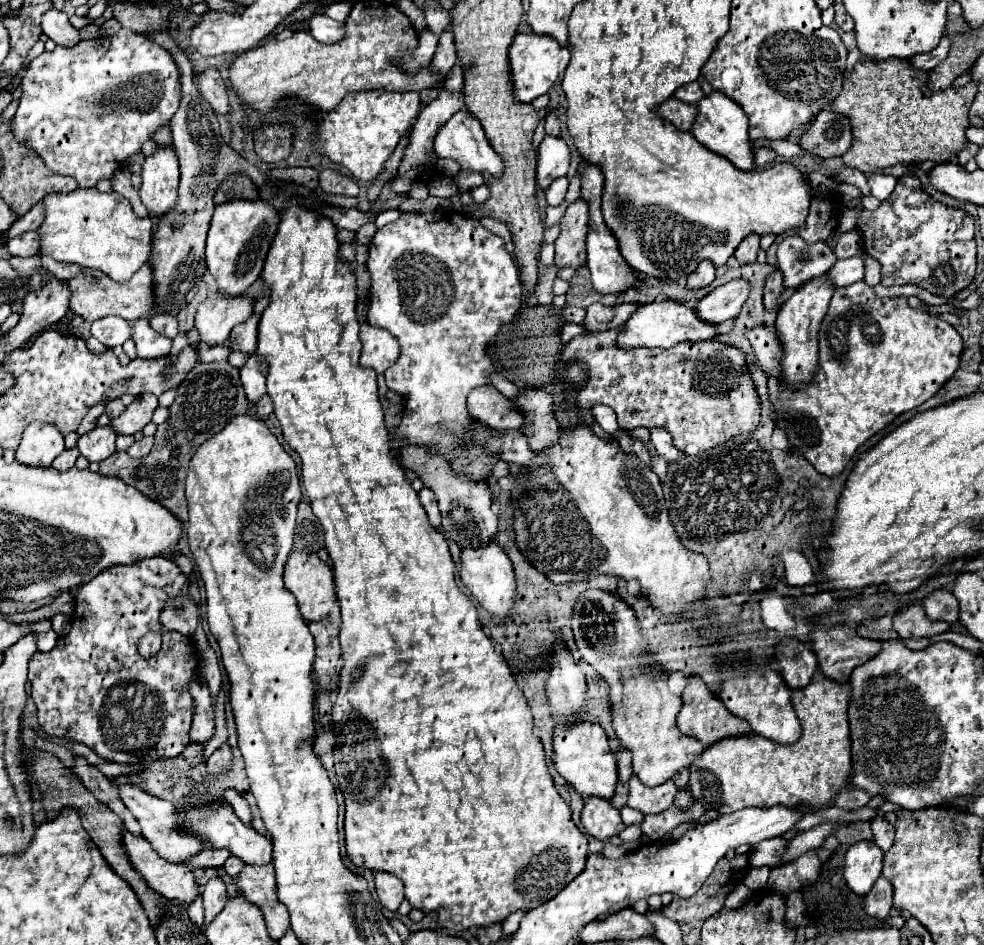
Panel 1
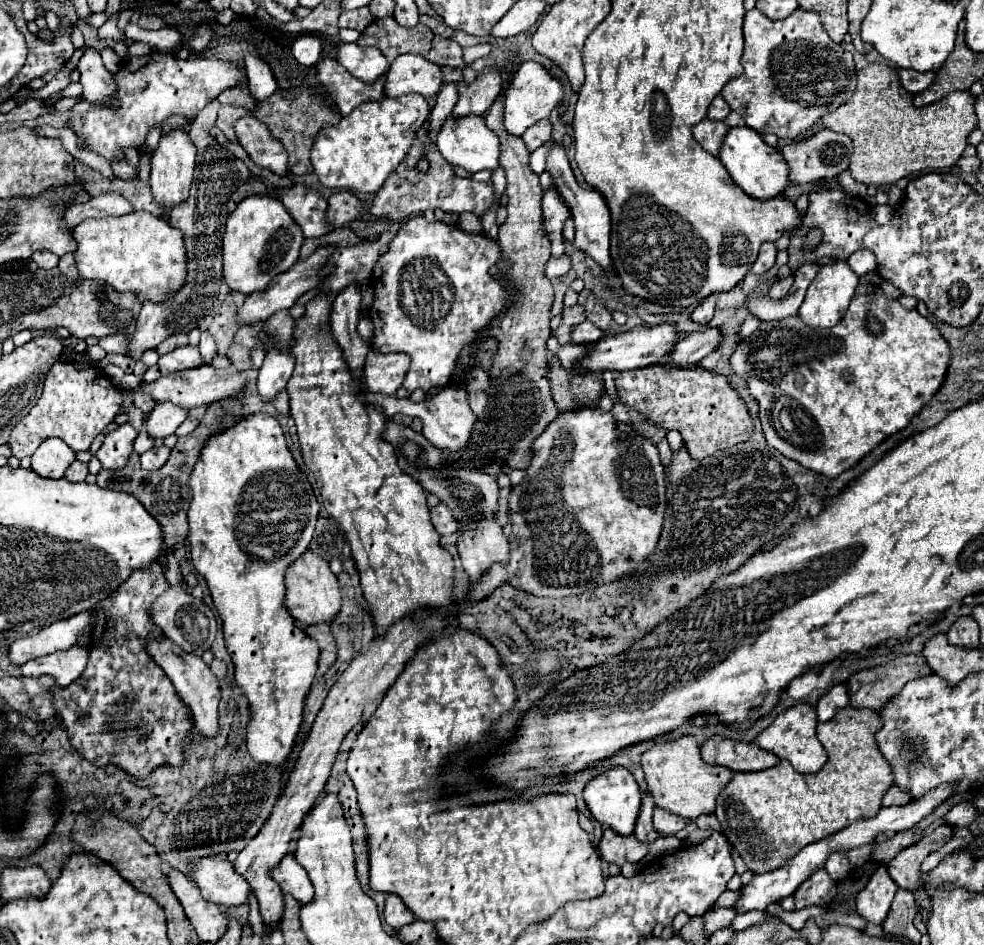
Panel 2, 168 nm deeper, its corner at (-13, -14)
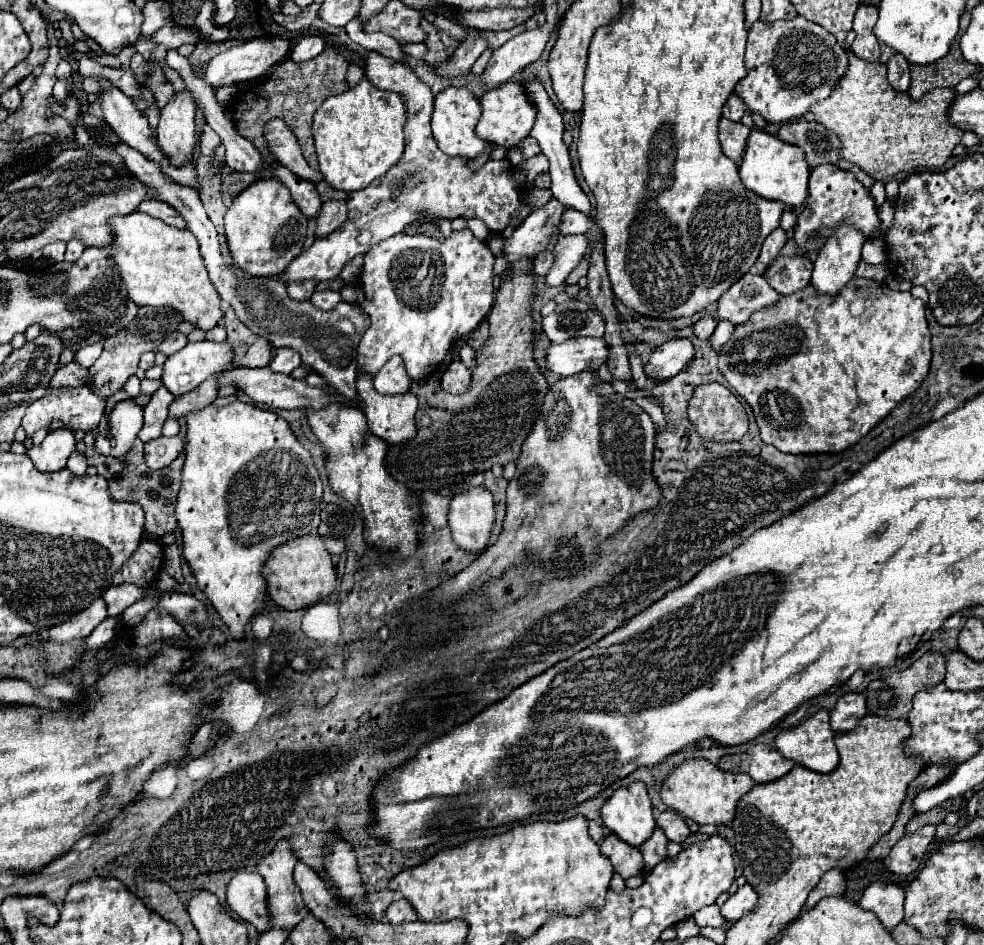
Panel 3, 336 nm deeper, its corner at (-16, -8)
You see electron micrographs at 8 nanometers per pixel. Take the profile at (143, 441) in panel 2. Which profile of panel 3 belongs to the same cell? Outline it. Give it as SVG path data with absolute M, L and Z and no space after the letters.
M162 385L150 399L150 403L144 407L144 427L138 433L138 437L146 443L162 435L162 425L168 419L168 405L174 401L174 395L168 393L168 389Z

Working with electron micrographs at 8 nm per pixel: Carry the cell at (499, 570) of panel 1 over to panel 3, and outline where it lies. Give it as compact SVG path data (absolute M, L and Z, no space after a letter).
M466 487L452 495L448 527L466 551L482 551L494 525L494 501L486 487Z

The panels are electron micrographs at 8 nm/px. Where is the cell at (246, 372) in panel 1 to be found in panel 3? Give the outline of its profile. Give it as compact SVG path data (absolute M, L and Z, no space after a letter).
M278 349L276 351L276 357L272 359L270 363L270 369L276 371L276 373L286 373L290 375L296 367L300 367L302 361L300 361L300 353L296 353L294 349Z

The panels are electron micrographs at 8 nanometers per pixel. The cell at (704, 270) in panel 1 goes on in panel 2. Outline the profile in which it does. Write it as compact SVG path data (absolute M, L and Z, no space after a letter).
M717 293L715 295L707 295L691 313L691 319L697 321L697 323L707 323L711 321L713 313L715 313L715 307L717 307Z

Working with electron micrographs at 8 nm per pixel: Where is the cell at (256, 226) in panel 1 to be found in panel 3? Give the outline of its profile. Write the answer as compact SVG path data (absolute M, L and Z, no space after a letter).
M276 177L254 181L226 211L226 237L234 265L250 275L276 277L290 265L292 259L300 255L306 223L308 219L292 201L288 187L280 185Z

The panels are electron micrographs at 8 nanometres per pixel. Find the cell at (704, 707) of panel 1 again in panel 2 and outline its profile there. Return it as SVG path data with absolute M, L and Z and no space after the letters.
M713 735L701 745L703 761L711 765L725 765L731 771L761 771L779 763L779 757L757 747L755 743L733 741Z

